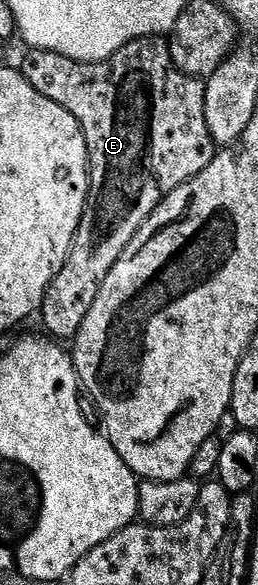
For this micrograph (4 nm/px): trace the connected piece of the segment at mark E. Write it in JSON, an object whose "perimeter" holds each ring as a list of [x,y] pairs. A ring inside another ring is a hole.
{"perimeter":[[[163,37],[158,38],[139,38],[130,44],[126,44],[113,56],[106,59],[105,62],[75,62],[58,52],[46,52],[45,50],[27,51],[28,55],[24,58],[24,63],[18,66],[21,74],[42,96],[54,100],[54,104],[62,104],[84,133],[86,148],[88,149],[88,168],[90,171],[90,185],[88,188],[88,202],[134,202],[136,206],[130,206],[134,210],[154,213],[158,204],[170,192],[174,192],[182,184],[186,184],[194,176],[198,176],[212,162],[218,153],[218,147],[212,141],[210,128],[206,124],[206,96],[204,95],[205,83],[198,78],[191,78],[188,74],[183,74],[179,68],[172,63],[172,52],[169,43]]]}

